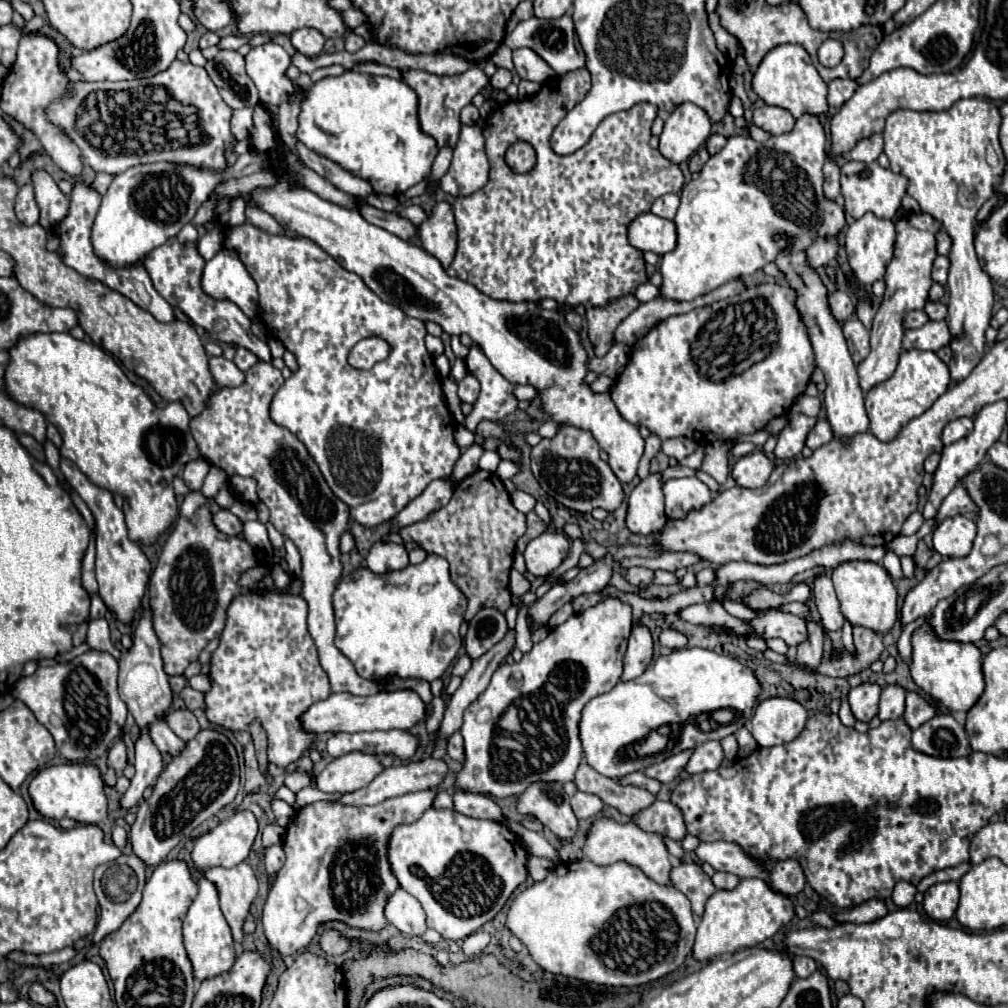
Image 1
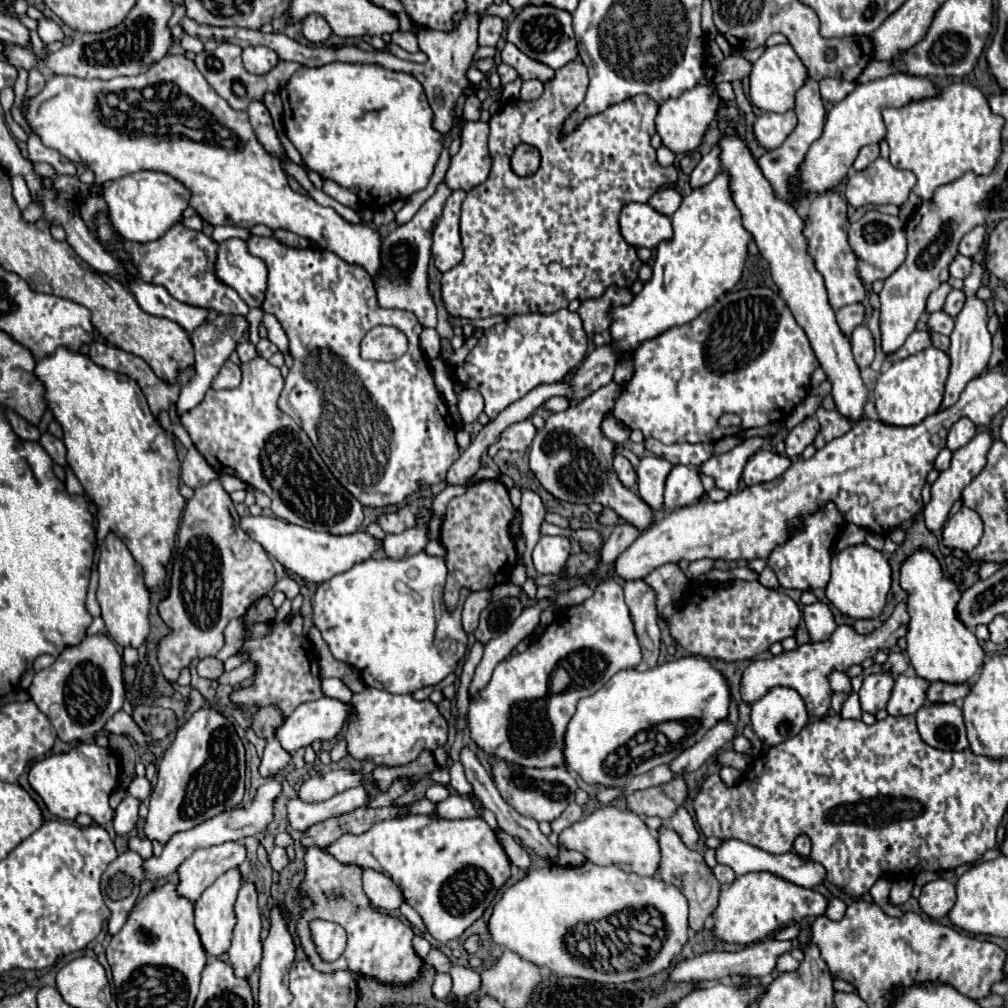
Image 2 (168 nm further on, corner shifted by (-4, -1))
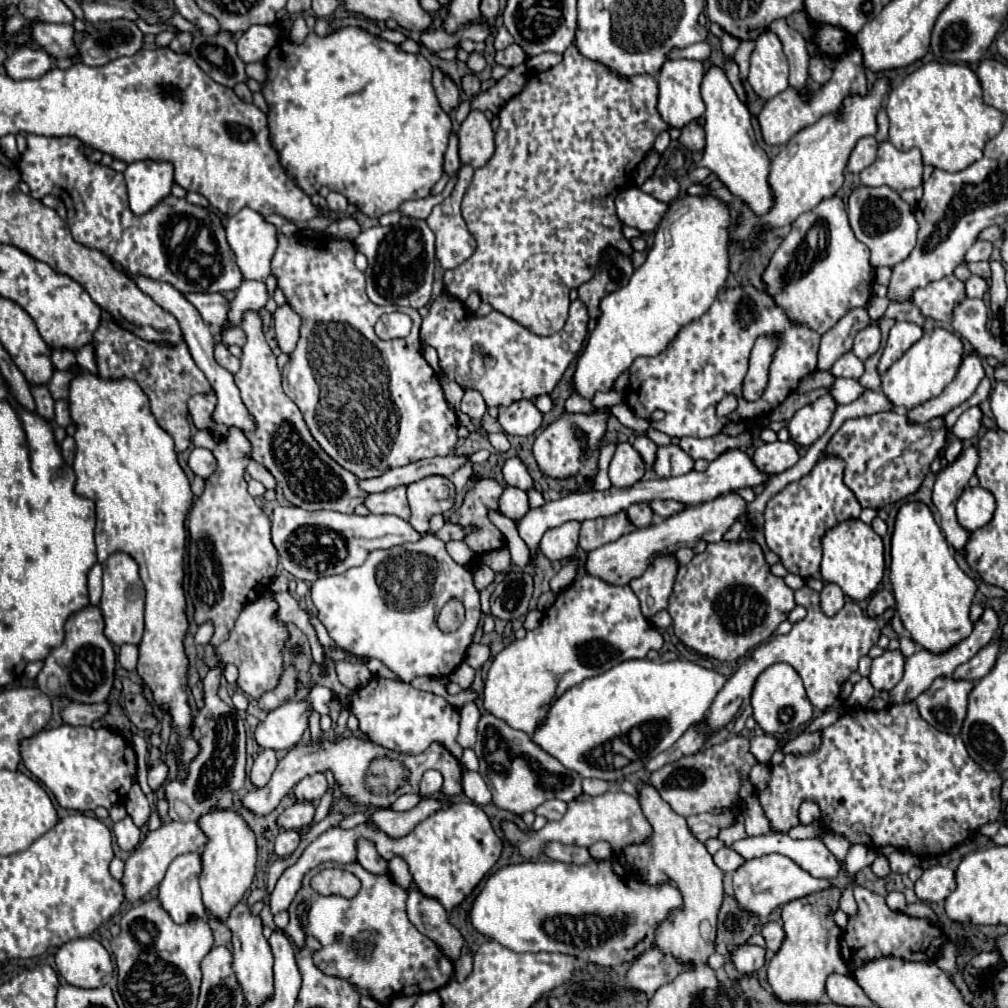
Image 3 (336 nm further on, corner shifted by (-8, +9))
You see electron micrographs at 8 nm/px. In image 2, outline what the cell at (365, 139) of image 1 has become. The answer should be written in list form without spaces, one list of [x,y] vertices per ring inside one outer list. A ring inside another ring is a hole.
[[[334,61],[334,63],[326,63],[322,67],[300,67],[290,77],[286,87],[280,89],[280,97],[282,97],[282,103],[284,103],[284,131],[286,131],[286,137],[292,141],[292,145],[302,155],[302,161],[304,161],[306,169],[316,171],[322,179],[336,181],[344,189],[352,189],[352,193],[356,193],[360,197],[362,207],[374,211],[374,209],[380,209],[384,205],[390,205],[396,199],[408,199],[412,193],[416,193],[416,191],[420,191],[428,185],[428,181],[434,173],[434,165],[436,165],[436,161],[440,157],[440,151],[442,151],[444,135],[438,133],[432,127],[432,109],[426,101],[422,85],[416,81],[416,77],[412,77],[408,73],[398,73],[398,71],[384,69],[376,63],[340,63],[340,61]]]

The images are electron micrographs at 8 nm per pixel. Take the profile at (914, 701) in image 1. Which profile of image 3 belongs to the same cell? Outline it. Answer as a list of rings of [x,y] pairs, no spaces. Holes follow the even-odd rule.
[[[992,641],[990,645],[980,649],[968,663],[962,663],[960,667],[954,669],[952,679],[968,679],[972,683],[982,679],[994,667],[994,661],[996,661],[996,655],[998,655],[998,647],[1000,647],[1000,643]]]

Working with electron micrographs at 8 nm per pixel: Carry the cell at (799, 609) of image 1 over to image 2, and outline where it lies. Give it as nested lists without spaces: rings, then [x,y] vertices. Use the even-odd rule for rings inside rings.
[[[820,601],[804,607],[804,623],[808,627],[812,641],[824,641],[836,629],[836,621],[834,621],[830,607],[826,603],[820,603]]]

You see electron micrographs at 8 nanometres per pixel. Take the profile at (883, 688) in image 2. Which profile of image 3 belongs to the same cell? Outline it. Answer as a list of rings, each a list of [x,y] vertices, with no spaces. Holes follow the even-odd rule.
[[[898,649],[884,651],[880,657],[872,661],[872,673],[868,679],[876,691],[890,691],[902,679],[902,669],[904,669],[902,653]]]

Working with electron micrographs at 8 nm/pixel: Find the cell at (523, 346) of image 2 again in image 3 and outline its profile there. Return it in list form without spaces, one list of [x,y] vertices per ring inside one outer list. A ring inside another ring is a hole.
[[[442,293],[436,301],[432,301],[428,317],[422,319],[420,339],[422,339],[422,343],[426,343],[438,351],[440,367],[448,379],[456,381],[462,389],[480,391],[488,407],[508,407],[510,403],[514,403],[518,399],[536,399],[554,389],[554,385],[560,381],[562,373],[582,351],[584,341],[588,337],[588,311],[584,313],[584,309],[586,309],[586,305],[582,301],[578,301],[578,299],[572,301],[570,315],[568,315],[564,329],[556,335],[540,337],[540,335],[528,331],[526,327],[522,327],[518,321],[514,321],[498,311],[492,311],[490,315],[476,319],[466,311],[464,303]]]

